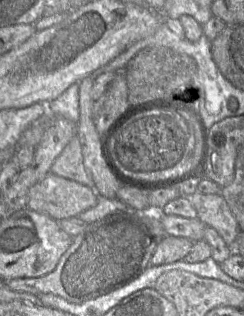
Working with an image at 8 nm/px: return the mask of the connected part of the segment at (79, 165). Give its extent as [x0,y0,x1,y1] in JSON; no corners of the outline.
[50,135,94,189]

